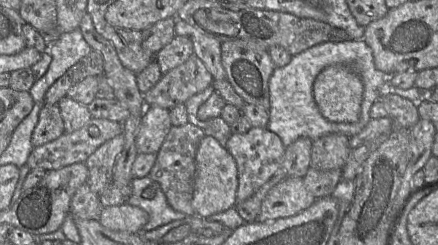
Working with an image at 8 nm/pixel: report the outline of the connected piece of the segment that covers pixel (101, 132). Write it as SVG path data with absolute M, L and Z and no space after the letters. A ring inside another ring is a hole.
M93 118L79 130L63 133L59 138L34 147L26 165L45 171L85 163L103 143L123 133L123 125L108 119Z

